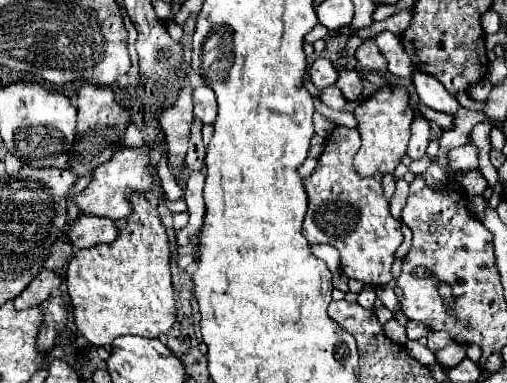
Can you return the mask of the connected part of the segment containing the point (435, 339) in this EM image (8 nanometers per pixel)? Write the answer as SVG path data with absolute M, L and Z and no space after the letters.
M430 332L430 334L428 334L428 348L430 348L432 352L444 348L444 346L450 344L450 342L452 342L452 338L446 336L446 332Z

